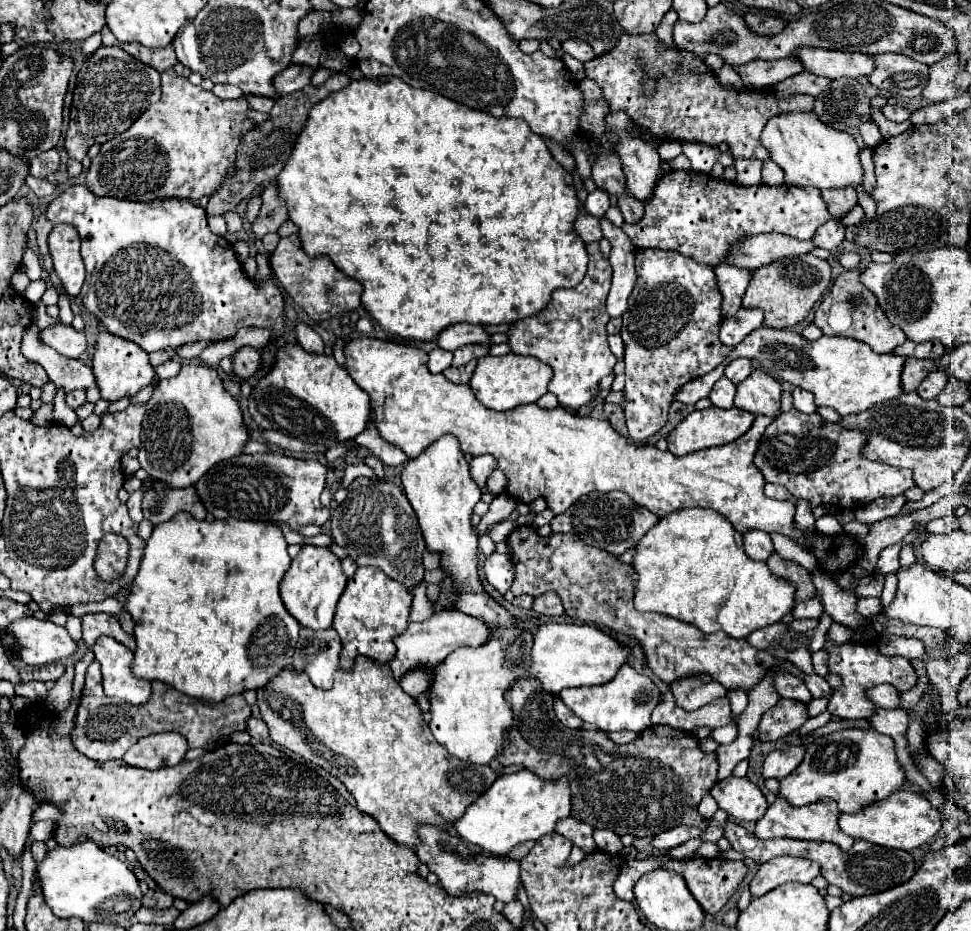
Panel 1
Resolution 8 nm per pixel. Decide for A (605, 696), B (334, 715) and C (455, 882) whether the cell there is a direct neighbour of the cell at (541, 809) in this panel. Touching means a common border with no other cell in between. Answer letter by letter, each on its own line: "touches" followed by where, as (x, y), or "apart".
A: apart
B: touches (474, 801)
C: touches (493, 853)

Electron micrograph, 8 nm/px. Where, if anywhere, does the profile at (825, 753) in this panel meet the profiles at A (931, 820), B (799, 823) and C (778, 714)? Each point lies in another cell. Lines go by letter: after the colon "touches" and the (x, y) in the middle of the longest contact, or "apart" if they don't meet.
A: touches (871, 804)
B: touches (811, 803)
C: apart

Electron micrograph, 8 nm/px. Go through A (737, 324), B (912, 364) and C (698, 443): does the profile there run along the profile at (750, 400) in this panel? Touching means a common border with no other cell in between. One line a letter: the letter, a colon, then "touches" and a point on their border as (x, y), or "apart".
A: apart
B: apart
C: touches (745, 410)

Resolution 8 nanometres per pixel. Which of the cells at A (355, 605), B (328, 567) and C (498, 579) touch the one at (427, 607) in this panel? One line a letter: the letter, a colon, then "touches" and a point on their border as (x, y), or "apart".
A: touches (410, 605)
B: apart
C: apart

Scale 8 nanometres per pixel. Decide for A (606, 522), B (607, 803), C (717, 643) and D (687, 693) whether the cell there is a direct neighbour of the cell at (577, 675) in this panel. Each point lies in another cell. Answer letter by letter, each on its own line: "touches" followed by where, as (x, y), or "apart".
A: apart
B: touches (540, 684)
C: touches (589, 624)
D: apart

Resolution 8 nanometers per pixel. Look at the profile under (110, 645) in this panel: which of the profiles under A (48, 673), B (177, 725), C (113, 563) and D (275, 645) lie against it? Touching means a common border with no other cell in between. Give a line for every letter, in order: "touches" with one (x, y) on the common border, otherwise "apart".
A: apart
B: touches (118, 697)
C: apart
D: touches (135, 674)

